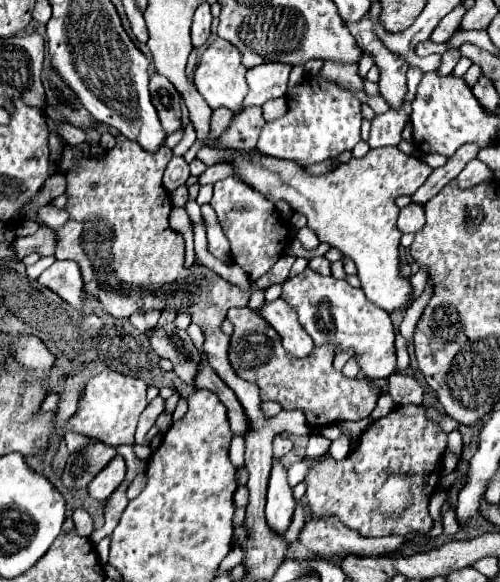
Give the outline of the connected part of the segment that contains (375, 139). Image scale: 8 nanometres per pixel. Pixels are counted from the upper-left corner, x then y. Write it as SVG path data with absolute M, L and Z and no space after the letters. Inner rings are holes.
M410 66L408 68L408 92L404 96L404 102L398 110L388 110L374 118L370 140L368 140L370 148L396 146L402 140L401 133L412 114L412 100L416 96L416 88L420 80L422 80L422 70L416 66ZM398 122L404 122L404 126L400 126Z

